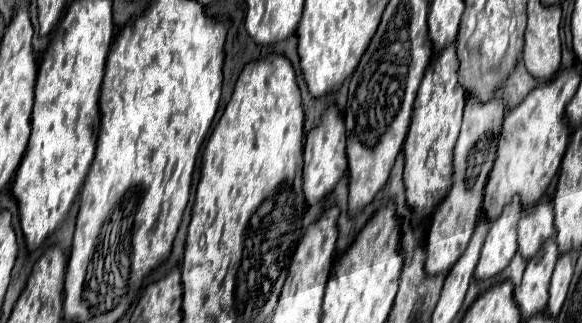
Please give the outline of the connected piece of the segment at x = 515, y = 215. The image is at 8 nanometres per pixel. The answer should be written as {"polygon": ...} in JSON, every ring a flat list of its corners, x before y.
{"polygon":[[517,198,505,206,503,214,491,224,485,238,481,260,475,268,475,280,487,280,505,270,517,252,517,222,521,218,521,204]]}

